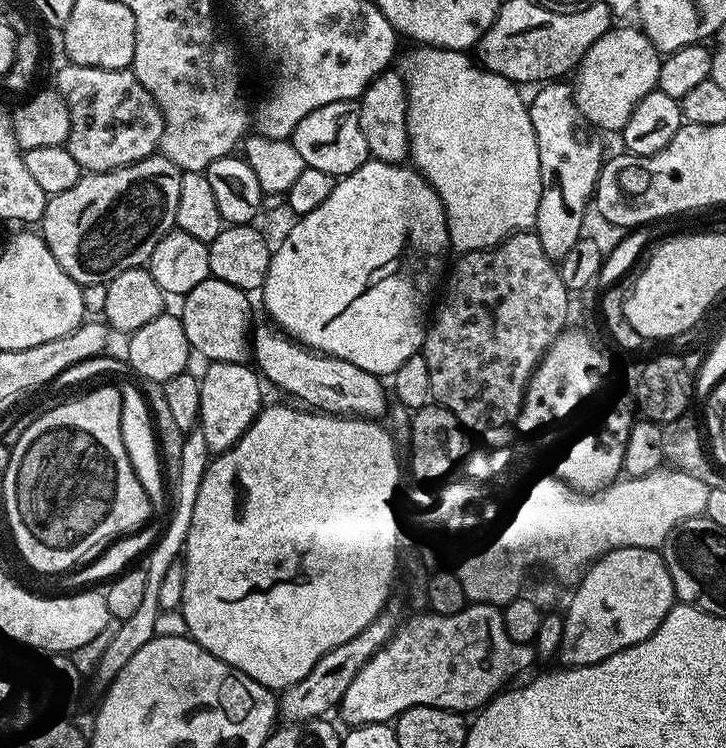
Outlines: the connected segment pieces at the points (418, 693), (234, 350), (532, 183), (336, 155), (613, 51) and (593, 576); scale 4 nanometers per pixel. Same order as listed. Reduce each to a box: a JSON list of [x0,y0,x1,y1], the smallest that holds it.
[[338,603,537,725],[178,276,252,364],[402,46,540,253],[290,99,370,176],[576,26,662,133],[559,548,676,668]]

